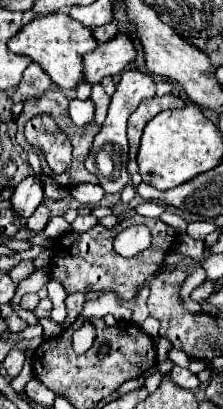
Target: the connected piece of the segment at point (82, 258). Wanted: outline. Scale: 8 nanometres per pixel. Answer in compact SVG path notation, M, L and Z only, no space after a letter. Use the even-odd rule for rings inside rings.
M132 216L128 220L122 220L116 228L104 228L104 226L94 226L88 232L66 232L60 238L56 238L54 246L52 246L52 258L50 258L50 278L58 280L64 290L68 294L74 292L116 292L122 300L130 300L138 294L138 290L150 282L154 276L158 276L162 272L162 260L166 256L166 252L172 250L174 242L176 242L176 230L168 224L164 224L160 218L144 218L144 216ZM136 224L144 224L150 228L152 232L152 244L140 252L134 258L124 258L120 256L112 242L116 238L118 232L136 226Z

